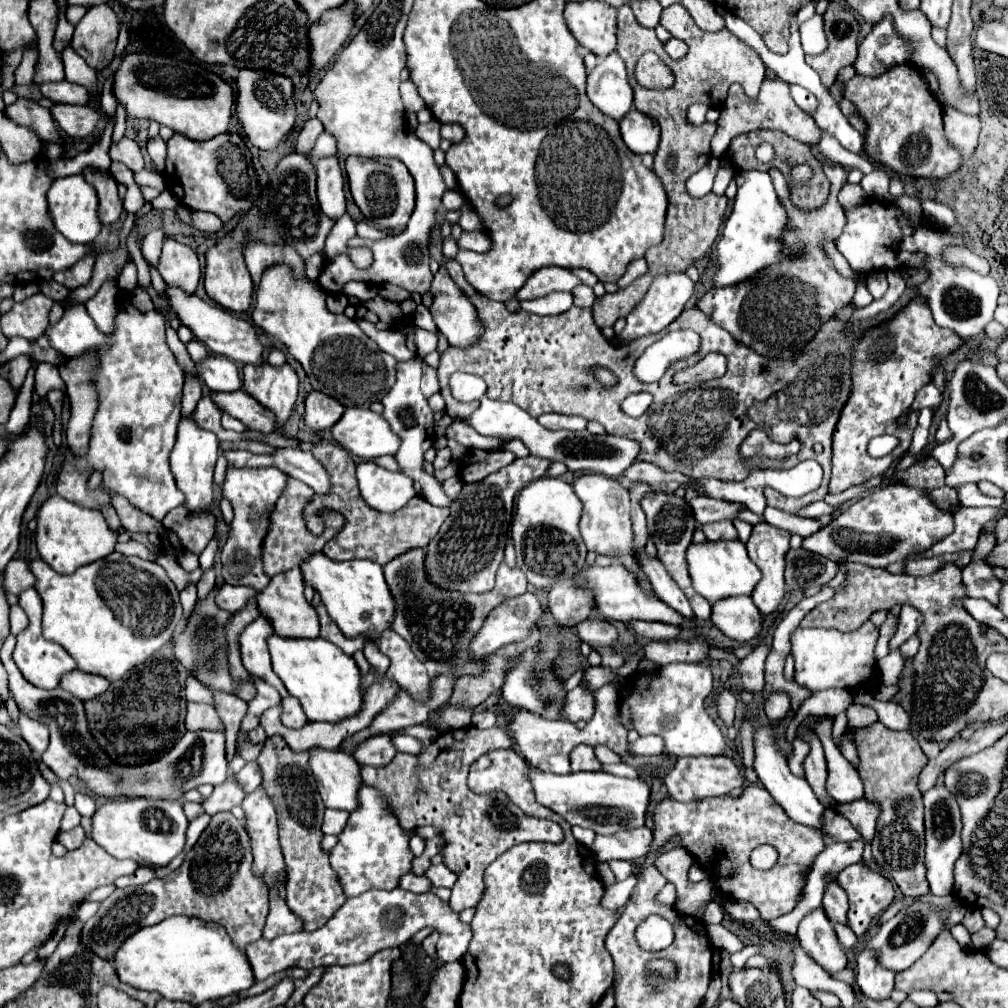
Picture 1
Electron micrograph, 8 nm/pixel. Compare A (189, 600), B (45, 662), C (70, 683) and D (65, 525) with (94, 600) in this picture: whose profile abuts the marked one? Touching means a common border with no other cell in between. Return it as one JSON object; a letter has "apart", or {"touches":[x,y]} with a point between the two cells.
{"A":{"touches":[181,606]},"B":{"touches":[48,639]},"C":{"touches":[94,673]},"D":{"touches":[76,569]}}

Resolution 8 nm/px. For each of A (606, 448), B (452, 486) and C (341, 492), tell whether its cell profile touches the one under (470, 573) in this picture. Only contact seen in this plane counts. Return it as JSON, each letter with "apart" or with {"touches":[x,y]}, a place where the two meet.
{"A":{"touches":[541,457]},"B":{"touches":[458,493]},"C":{"touches":[440,527]}}

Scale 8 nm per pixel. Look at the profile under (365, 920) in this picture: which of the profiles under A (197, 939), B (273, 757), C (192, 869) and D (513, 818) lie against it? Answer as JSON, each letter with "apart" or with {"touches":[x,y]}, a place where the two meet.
{"A":{"touches":[249,965]},"B":{"touches":[326,921]},"C":{"touches":[251,942]},"D":{"touches":[452,909]}}

